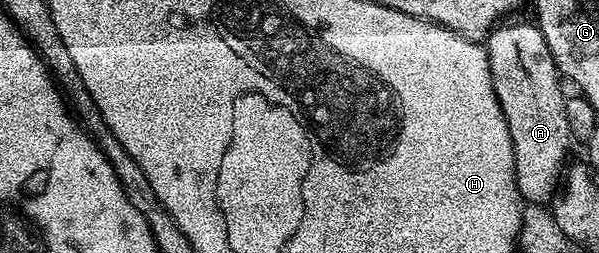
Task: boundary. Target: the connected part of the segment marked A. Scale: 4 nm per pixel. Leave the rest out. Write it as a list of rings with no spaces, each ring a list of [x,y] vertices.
[[[506,20],[495,26],[491,30],[489,38],[484,42],[488,64],[492,72],[492,88],[496,88],[496,100],[500,100],[500,108],[504,112],[504,120],[508,124],[508,132],[512,136],[516,184],[527,203],[546,204],[559,193],[564,181],[564,171],[568,166],[566,149],[572,145],[568,115],[564,113],[564,104],[568,94],[567,91],[562,91],[563,79],[559,75],[558,65],[554,62],[552,52],[540,32],[540,28],[533,21],[510,21],[514,20]]]

